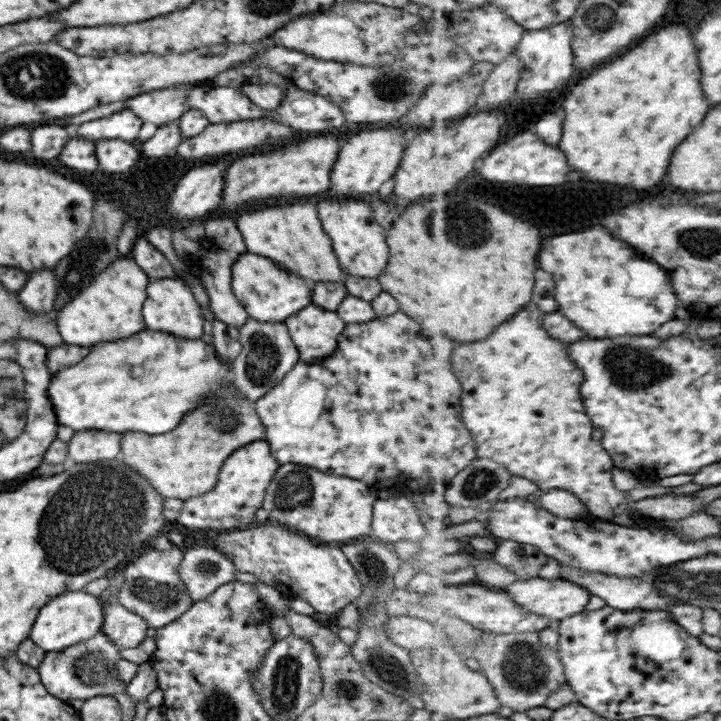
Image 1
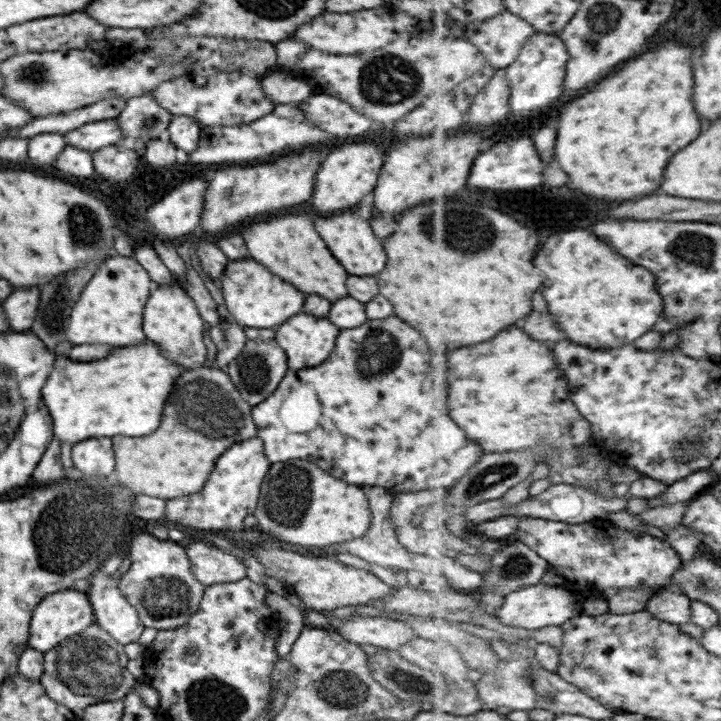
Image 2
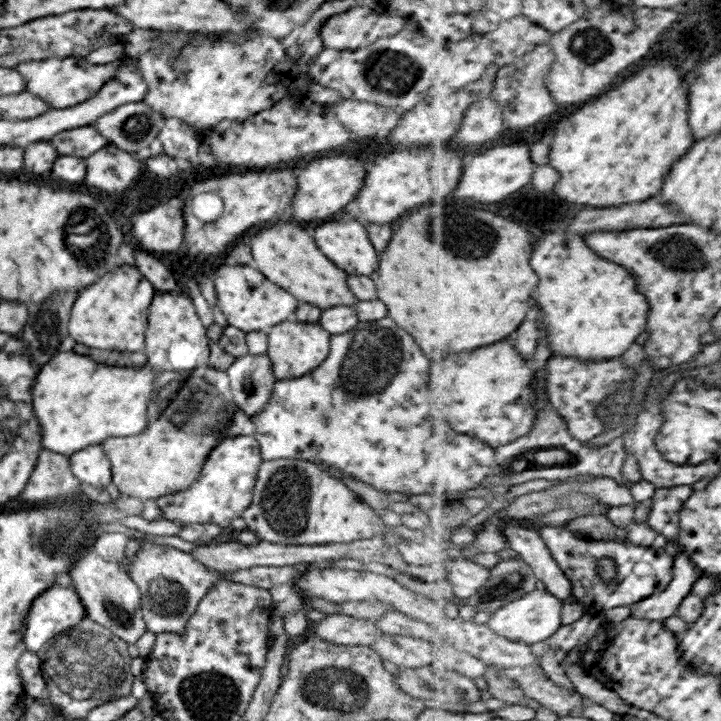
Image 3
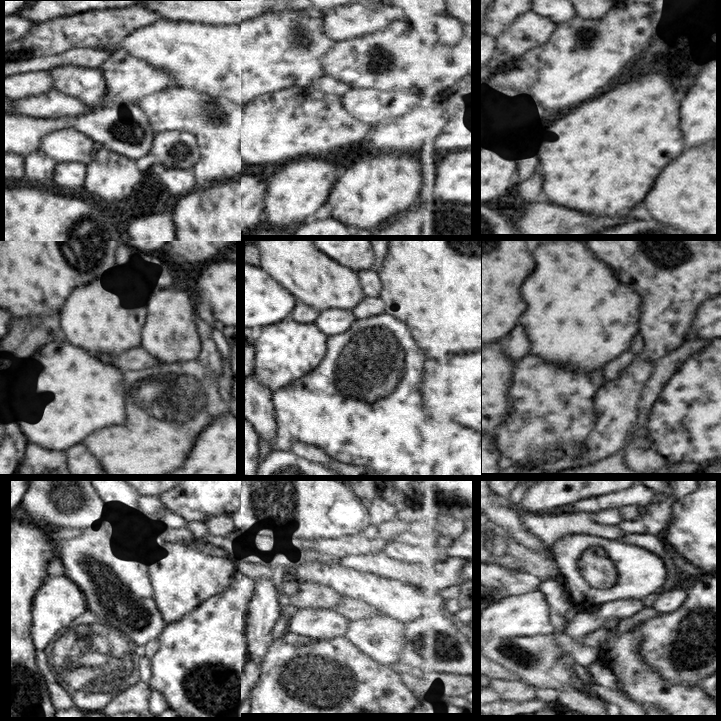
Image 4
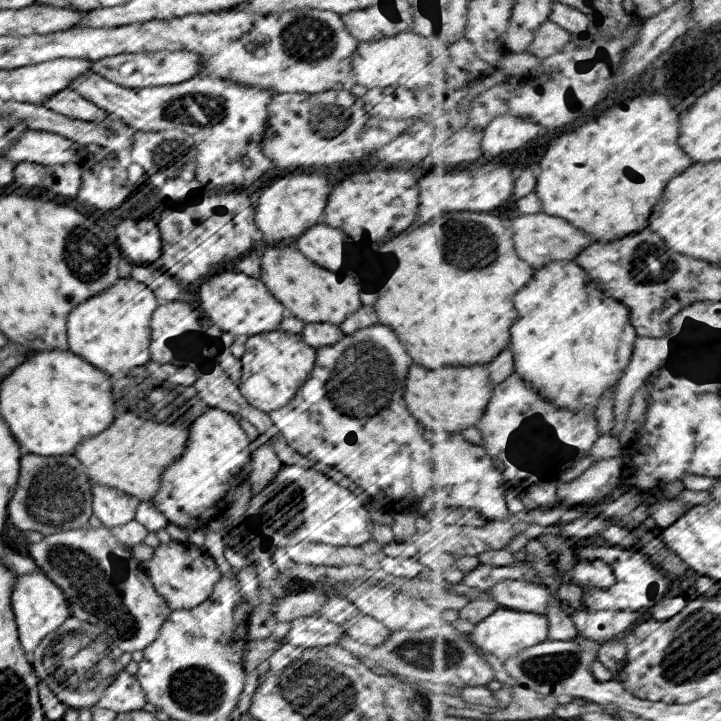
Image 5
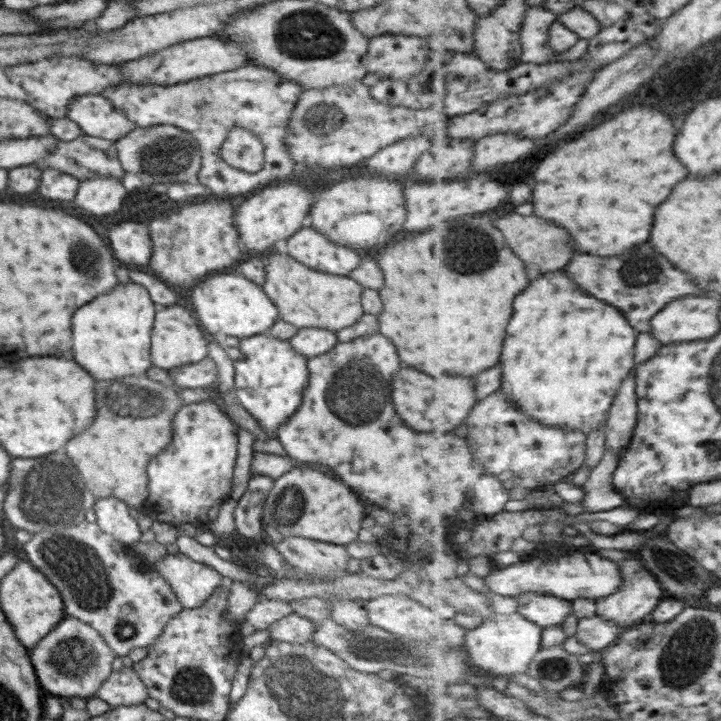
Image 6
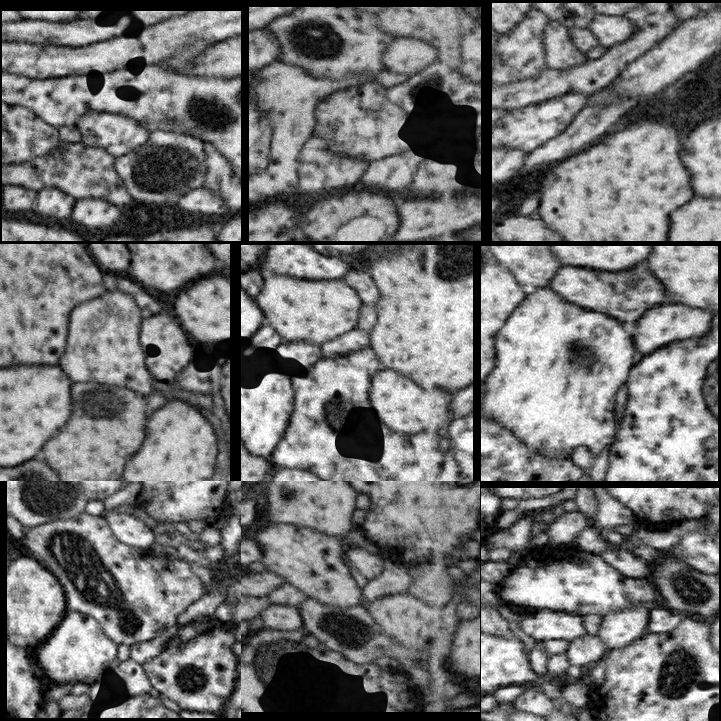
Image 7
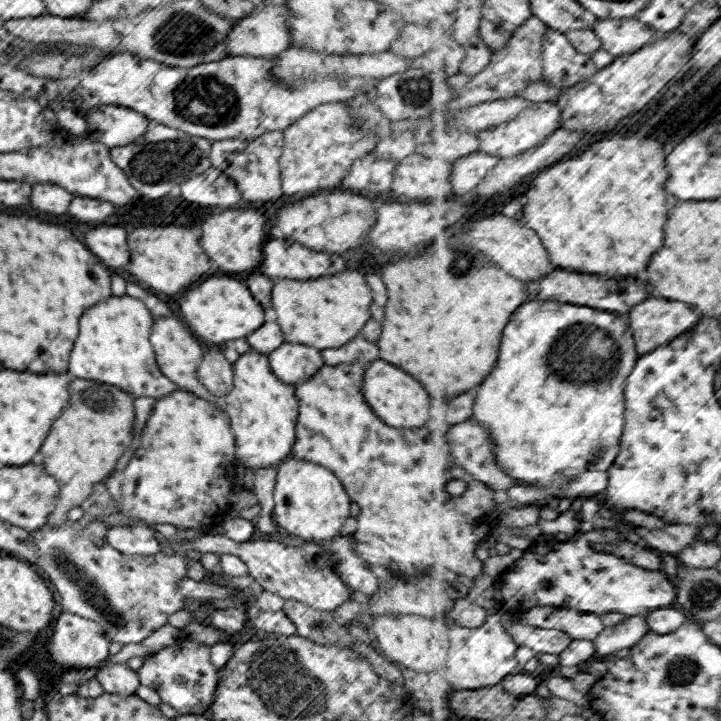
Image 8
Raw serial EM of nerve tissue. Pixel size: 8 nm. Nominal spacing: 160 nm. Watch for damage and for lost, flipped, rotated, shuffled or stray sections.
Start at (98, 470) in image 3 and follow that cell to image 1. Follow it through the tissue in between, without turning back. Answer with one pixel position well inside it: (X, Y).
(86, 447)

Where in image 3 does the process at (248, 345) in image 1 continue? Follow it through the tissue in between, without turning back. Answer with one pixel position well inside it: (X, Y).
(251, 382)

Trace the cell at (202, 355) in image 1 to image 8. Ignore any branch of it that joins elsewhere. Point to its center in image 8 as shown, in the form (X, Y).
(9, 415)

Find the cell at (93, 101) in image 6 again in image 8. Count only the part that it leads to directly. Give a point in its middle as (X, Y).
(112, 126)

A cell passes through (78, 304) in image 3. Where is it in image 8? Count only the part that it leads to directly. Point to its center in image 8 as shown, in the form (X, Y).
(113, 346)

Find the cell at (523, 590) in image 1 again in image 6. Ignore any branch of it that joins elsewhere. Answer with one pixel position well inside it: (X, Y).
(505, 644)

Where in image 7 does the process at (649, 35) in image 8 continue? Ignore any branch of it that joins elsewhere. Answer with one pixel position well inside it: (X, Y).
(611, 31)

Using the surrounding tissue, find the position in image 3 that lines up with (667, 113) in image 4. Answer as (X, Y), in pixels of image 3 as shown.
(673, 120)

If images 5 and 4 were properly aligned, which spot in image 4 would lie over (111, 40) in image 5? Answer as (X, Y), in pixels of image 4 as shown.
(116, 41)

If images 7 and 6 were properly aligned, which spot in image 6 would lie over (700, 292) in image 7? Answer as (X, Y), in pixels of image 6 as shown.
(704, 286)

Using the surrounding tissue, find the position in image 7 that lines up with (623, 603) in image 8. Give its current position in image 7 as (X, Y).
(620, 610)

